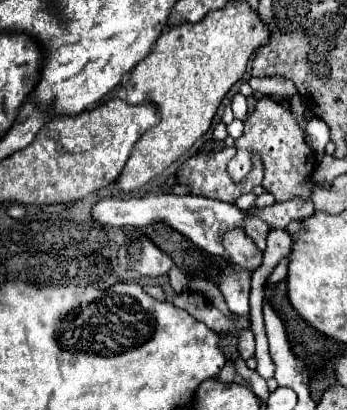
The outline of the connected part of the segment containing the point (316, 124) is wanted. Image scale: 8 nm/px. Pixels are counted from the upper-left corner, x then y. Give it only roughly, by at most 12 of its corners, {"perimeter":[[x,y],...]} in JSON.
{"perimeter":[[314,117],[306,127],[306,143],[316,157],[324,155],[330,129]]}

